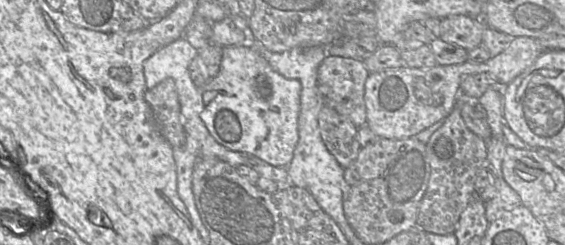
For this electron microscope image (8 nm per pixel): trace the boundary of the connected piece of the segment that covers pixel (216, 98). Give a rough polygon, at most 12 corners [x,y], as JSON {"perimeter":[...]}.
{"perimeter":[[223,47],[201,120],[275,167],[299,140],[301,83]]}

